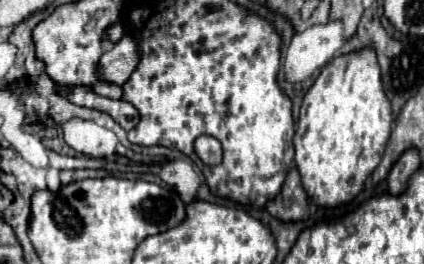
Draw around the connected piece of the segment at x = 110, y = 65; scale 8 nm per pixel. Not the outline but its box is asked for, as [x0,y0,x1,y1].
[100,36,140,86]

